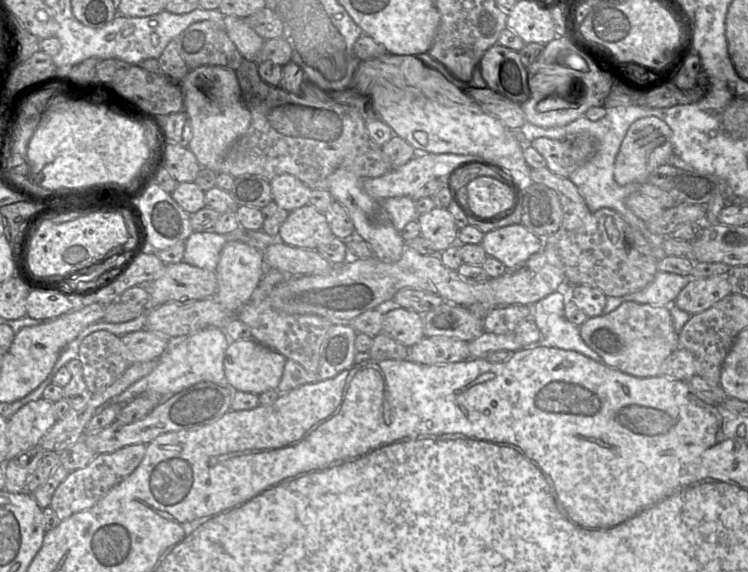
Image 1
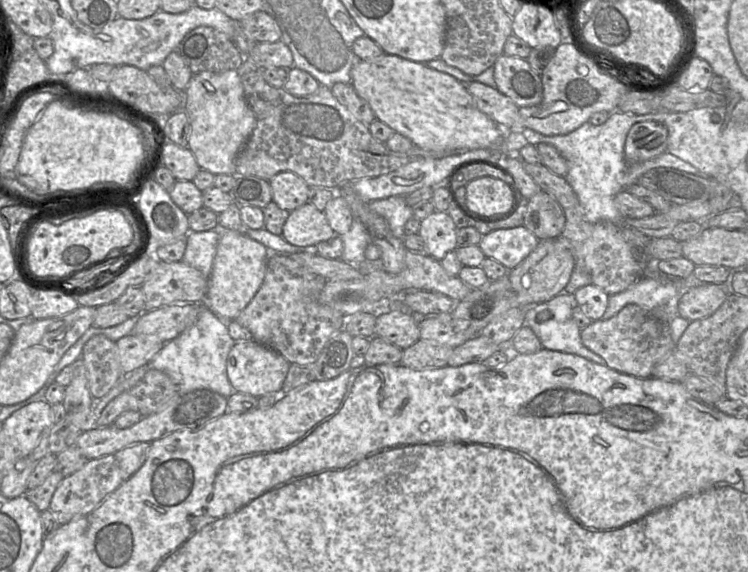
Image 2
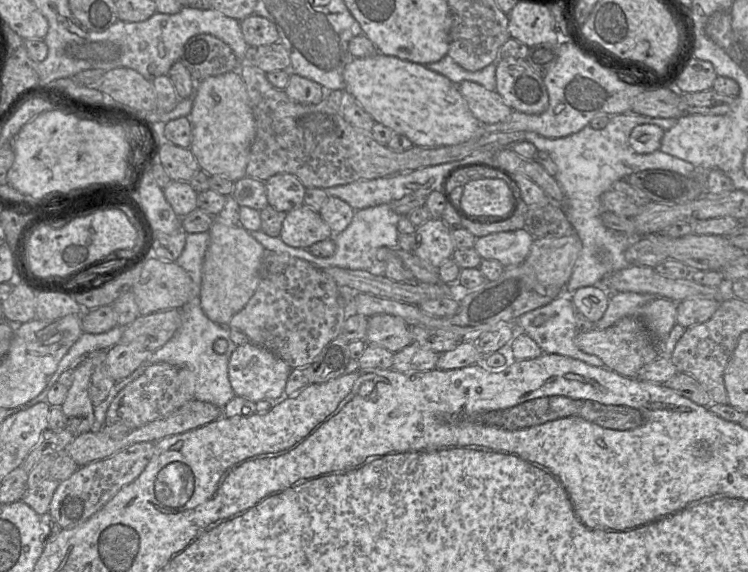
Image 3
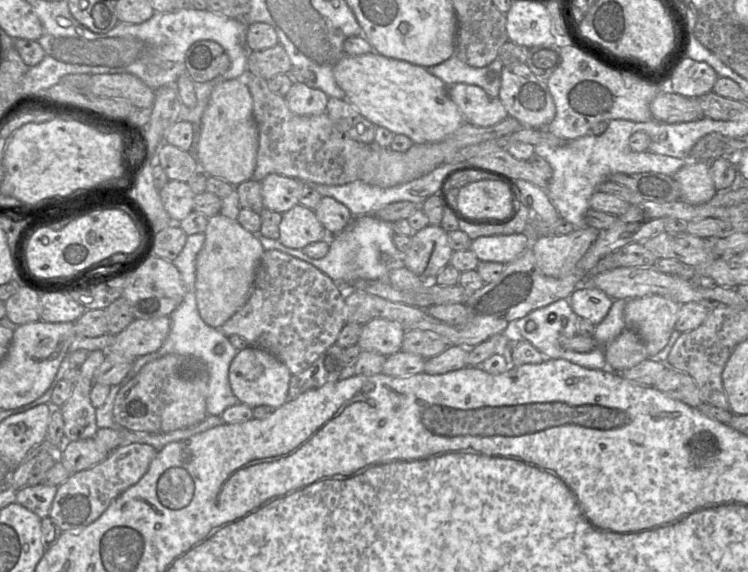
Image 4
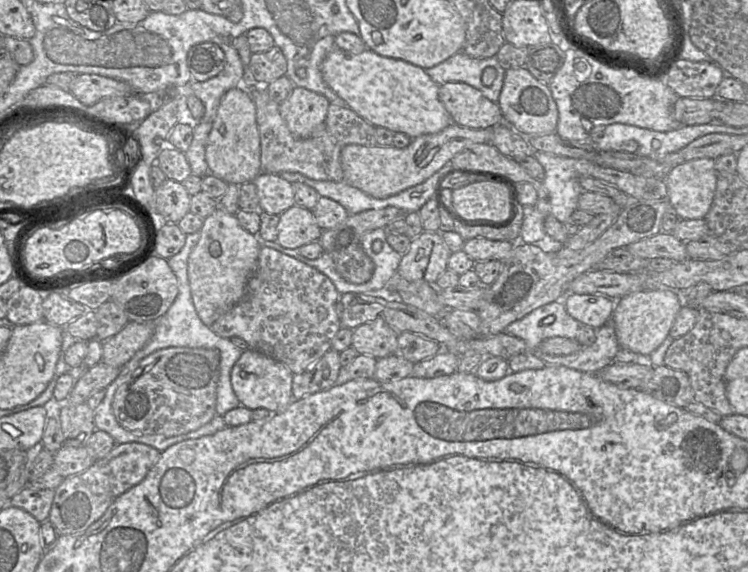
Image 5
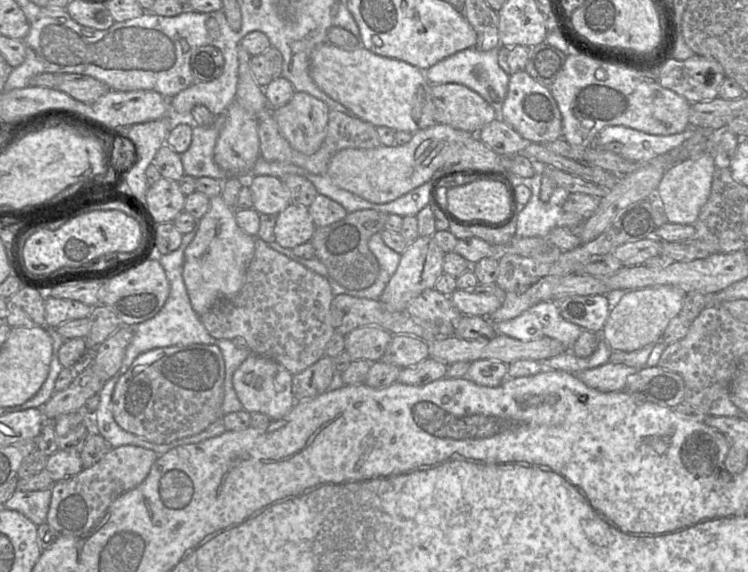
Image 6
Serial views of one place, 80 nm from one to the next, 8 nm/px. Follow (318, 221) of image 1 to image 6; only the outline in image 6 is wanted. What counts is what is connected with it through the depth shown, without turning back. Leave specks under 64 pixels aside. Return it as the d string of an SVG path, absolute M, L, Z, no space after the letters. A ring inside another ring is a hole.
M290 204L277 214L274 227L275 242L281 247L292 249L309 242L316 230L308 208Z

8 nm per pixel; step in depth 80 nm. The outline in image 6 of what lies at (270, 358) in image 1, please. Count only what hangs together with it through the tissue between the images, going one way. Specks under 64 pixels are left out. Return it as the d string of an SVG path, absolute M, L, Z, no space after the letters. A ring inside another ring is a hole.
M250 355L233 375L233 387L243 410L265 414L272 420L285 417L295 405L292 381L293 375L283 365L259 355Z

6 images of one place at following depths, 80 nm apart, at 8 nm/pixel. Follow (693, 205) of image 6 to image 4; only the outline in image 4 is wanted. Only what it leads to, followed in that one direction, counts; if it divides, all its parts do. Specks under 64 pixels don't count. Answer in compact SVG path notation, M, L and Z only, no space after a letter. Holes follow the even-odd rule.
M687 161L673 178L681 189L681 200L690 205L704 204L716 194L710 175L710 161Z

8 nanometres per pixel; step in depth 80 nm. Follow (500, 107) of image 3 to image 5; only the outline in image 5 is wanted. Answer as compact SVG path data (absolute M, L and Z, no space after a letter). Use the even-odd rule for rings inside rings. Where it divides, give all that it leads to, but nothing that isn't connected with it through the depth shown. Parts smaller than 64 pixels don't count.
M464 82L442 84L438 95L453 123L474 129L496 127L503 123L499 104Z

